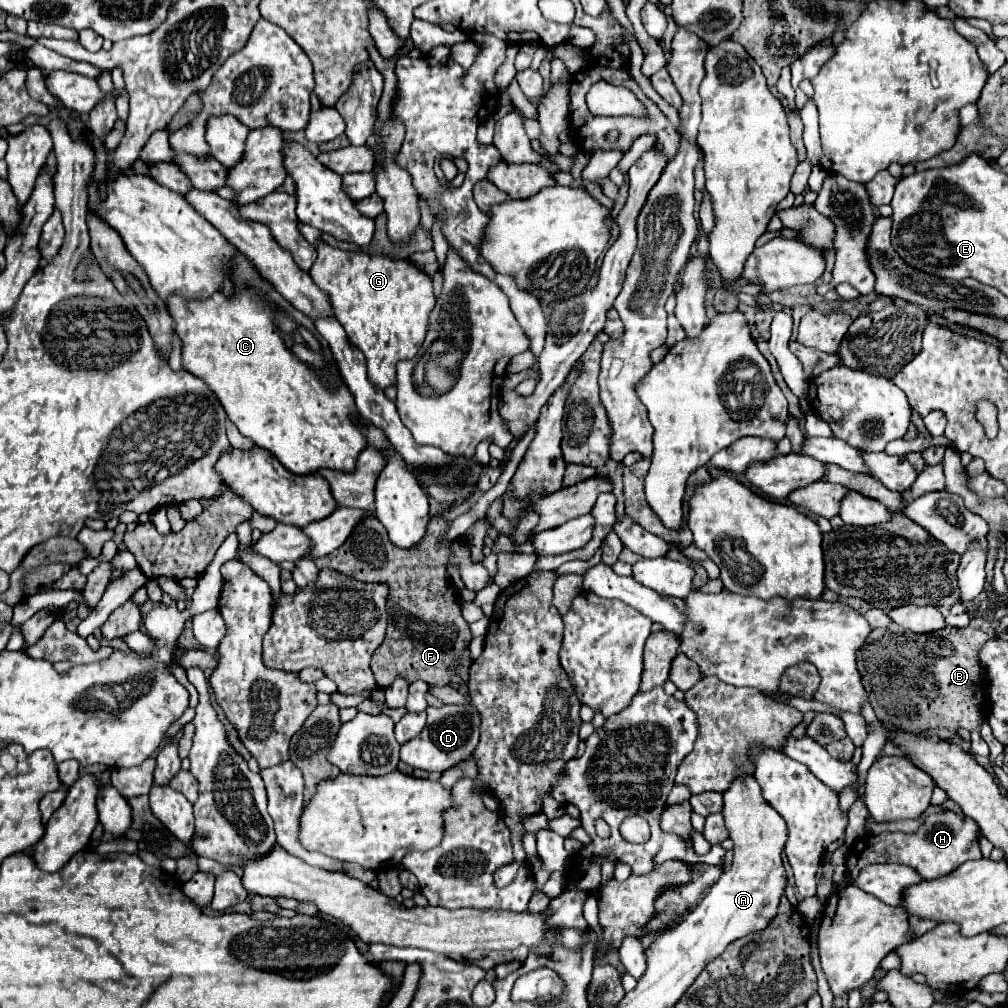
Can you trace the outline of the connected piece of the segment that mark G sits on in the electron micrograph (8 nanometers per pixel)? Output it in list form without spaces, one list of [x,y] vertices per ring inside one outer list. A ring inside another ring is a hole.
[[[328,243],[316,247],[318,259],[310,277],[330,295],[334,315],[344,327],[352,345],[362,349],[368,361],[368,379],[386,389],[396,383],[396,363],[412,359],[426,335],[428,313],[436,303],[432,277],[410,259],[392,259],[386,255],[350,253]]]

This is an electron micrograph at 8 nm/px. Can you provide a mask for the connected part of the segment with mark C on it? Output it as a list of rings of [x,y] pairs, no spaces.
[[[238,257],[238,275],[234,275],[236,281],[236,293],[232,297],[224,297],[222,293],[216,293],[202,301],[184,301],[182,297],[170,297],[170,315],[176,321],[176,333],[184,343],[182,349],[182,365],[192,375],[200,377],[220,399],[222,407],[228,413],[228,419],[240,429],[240,433],[248,439],[252,439],[258,447],[268,449],[276,459],[294,475],[310,475],[320,469],[356,469],[356,457],[360,455],[360,449],[368,445],[364,441],[362,427],[366,425],[364,419],[358,415],[356,403],[352,401],[350,389],[340,381],[338,369],[330,373],[330,379],[318,377],[310,365],[302,363],[282,341],[278,333],[278,315],[286,313],[296,323],[312,331],[324,347],[324,355],[330,357],[328,345],[322,339],[322,335],[316,331],[314,323],[304,317],[304,313],[298,313],[274,287],[270,281],[266,281],[256,267],[246,259]]]

